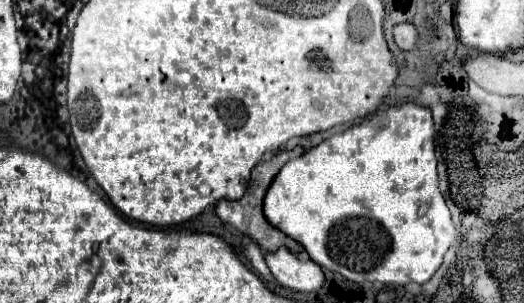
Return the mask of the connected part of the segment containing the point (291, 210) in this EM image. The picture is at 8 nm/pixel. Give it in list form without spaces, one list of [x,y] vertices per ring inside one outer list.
[[[407,102],[377,112],[369,122],[333,134],[307,154],[289,160],[265,194],[263,214],[271,226],[297,240],[315,264],[351,282],[381,282],[393,286],[405,286],[409,282],[425,284],[441,266],[449,246],[457,240],[451,212],[439,189],[434,137],[429,108]]]

